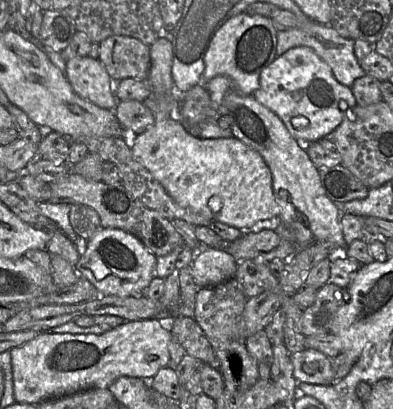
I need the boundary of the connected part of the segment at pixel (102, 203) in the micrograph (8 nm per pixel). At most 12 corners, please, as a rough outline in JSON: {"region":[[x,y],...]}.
{"region":[[74,172],[54,203],[94,209],[102,228],[136,236],[156,257],[184,246],[171,220],[123,185]]}

